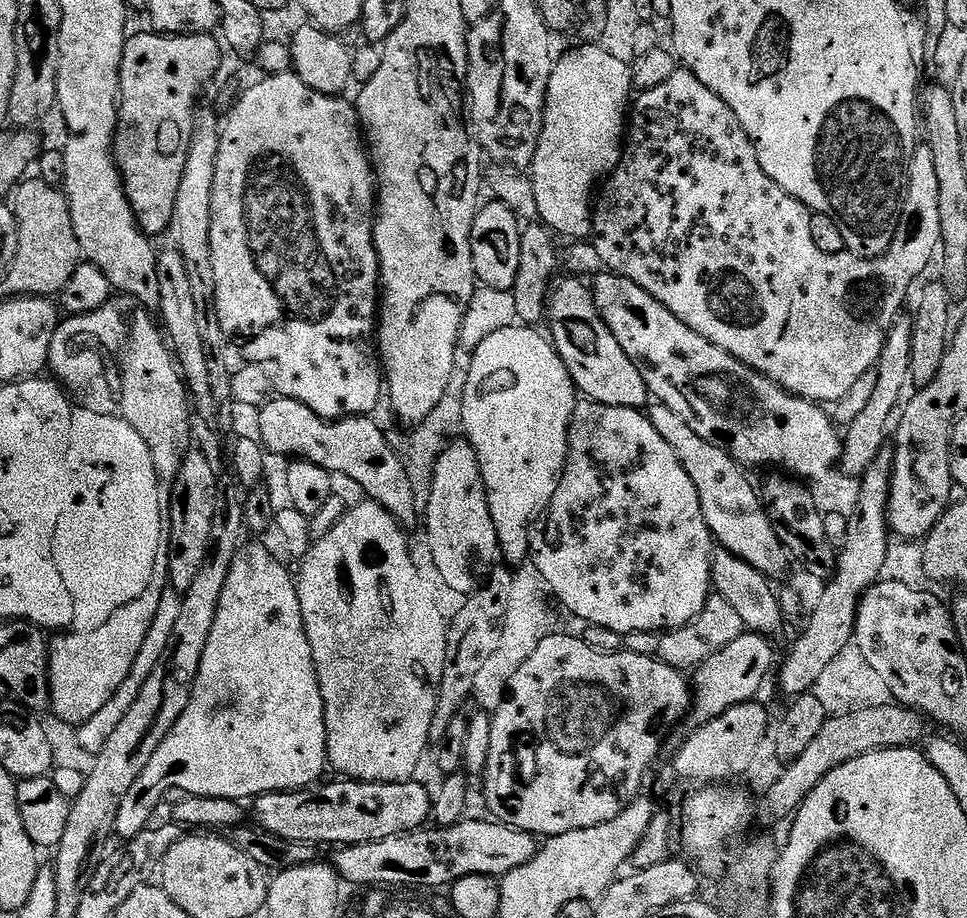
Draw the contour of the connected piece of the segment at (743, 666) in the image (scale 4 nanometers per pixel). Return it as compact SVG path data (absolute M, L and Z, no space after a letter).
M745 630L738 638L734 638L734 642L730 642L730 646L726 646L722 650L718 650L718 654L708 657L702 661L695 669L696 684L694 680L694 703L690 709L690 717L692 716L692 724L699 726L710 722L714 718L718 718L718 714L722 714L726 710L730 710L739 704L747 704L755 701L759 697L761 688L765 687L768 671L772 668L772 644L767 635L751 630Z

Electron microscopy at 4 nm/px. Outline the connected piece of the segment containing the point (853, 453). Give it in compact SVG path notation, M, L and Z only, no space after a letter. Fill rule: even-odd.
M899 315L892 321L887 338L884 339L880 361L875 366L875 371L878 374L878 386L874 386L874 395L871 396L870 402L866 402L865 408L858 410L858 414L847 421L848 432L846 428L842 436L842 451L838 465L839 471L845 476L863 477L873 460L880 455L885 447L884 435L887 432L889 435L890 421L901 403L900 395L904 392L904 379L913 371L911 338L913 337L914 319L911 315L904 315ZM892 411L894 411L893 416ZM888 419L890 419L889 424Z

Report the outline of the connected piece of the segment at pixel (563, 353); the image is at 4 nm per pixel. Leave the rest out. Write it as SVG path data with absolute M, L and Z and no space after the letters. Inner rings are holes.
M560 280L553 283L546 297L546 325L552 345L562 358L570 378L587 399L606 406L645 409L650 393L638 366L618 346L618 338L610 334L596 309L592 289L580 280ZM552 331L552 332L551 332Z

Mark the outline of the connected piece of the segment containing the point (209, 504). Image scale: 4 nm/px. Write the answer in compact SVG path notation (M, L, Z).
M193 451L178 468L179 483L184 483L184 512L176 512L173 516L171 513L170 531L166 536L166 580L168 576L172 583L169 584L171 591L177 594L190 590L198 570L202 570L202 562L208 556L210 526L214 522L218 499L216 480L212 477L213 469L204 459L203 451Z

